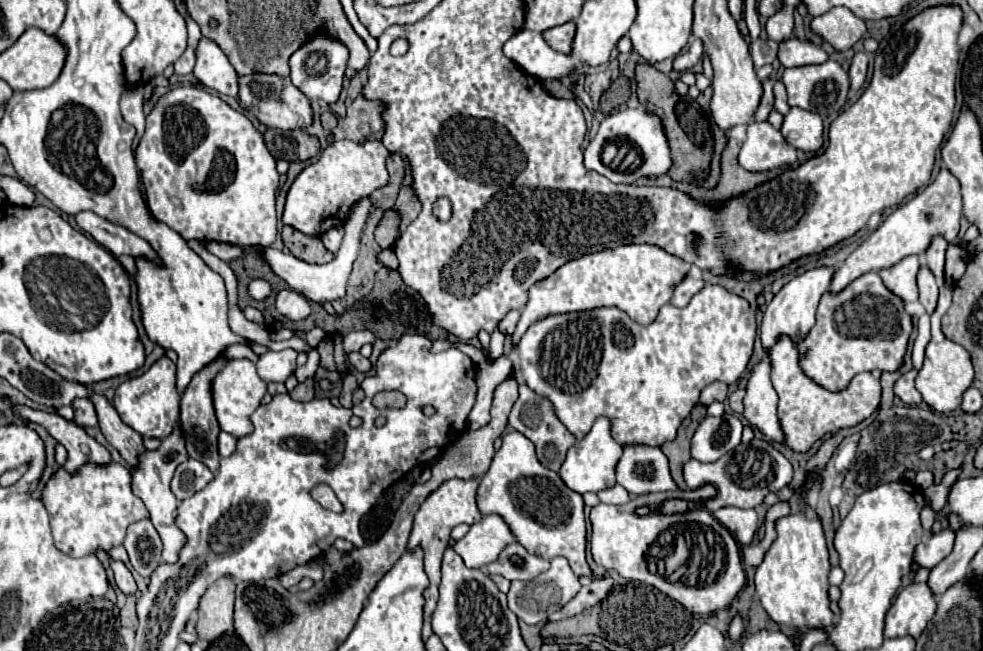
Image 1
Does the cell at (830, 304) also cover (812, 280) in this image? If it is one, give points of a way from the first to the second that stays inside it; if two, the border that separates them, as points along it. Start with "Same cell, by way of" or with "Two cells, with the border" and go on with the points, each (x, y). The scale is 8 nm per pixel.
Two cells, with the border (797, 348), (802, 343), (802, 340), (806, 338), (808, 332), (814, 327), (816, 310), (820, 300), (829, 291)

